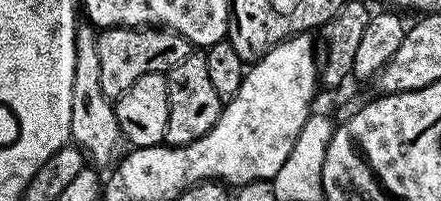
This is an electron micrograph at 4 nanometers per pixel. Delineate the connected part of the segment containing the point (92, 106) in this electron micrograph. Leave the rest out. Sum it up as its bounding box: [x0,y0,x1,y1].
[70,25,124,167]

